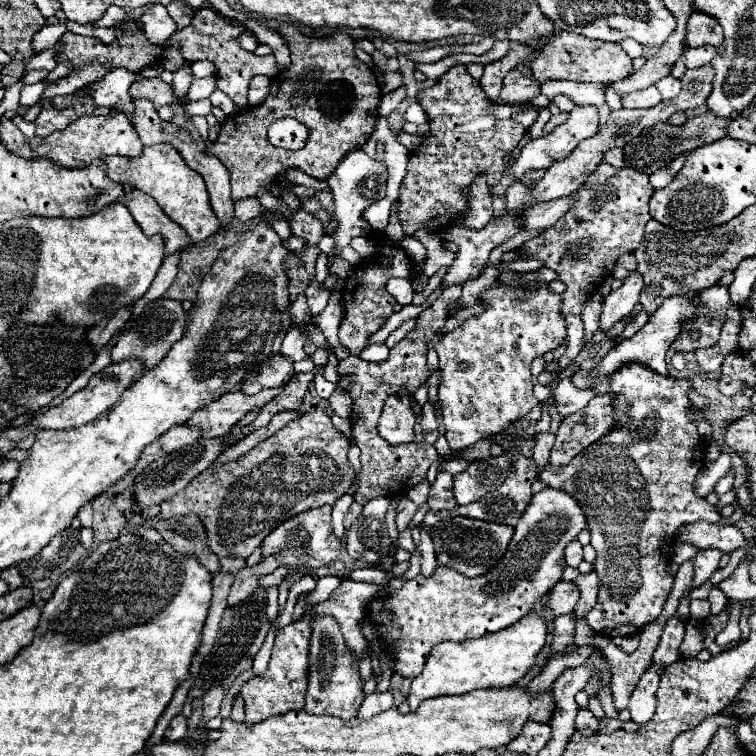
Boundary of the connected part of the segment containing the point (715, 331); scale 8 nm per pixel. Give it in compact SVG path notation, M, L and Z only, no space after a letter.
M714 284L696 296L696 316L684 320L680 326L680 336L672 342L672 352L694 352L698 348L708 348L718 342L720 330L726 320L726 310L732 304L728 288Z

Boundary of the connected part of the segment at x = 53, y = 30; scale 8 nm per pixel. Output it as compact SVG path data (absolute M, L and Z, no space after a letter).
M46 24L44 28L40 28L40 32L36 32L36 36L32 38L32 48L34 48L34 54L46 50L46 48L52 48L60 38L62 34L66 32L68 28L64 24L56 24L56 26L50 26Z

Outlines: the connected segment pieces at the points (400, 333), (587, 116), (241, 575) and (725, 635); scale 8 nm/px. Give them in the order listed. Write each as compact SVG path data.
M412 318L412 320L406 320L402 326L398 326L398 328L388 336L386 346L388 346L388 348L394 348L394 346L396 346L396 344L398 344L398 342L400 342L412 328L414 328L414 324L416 324L416 320Z
M574 106L568 120L560 126L556 126L548 136L530 140L518 154L518 158L514 160L514 164L508 170L510 180L520 180L526 172L534 172L534 170L546 170L550 168L556 160L564 160L564 156L568 156L568 152L572 152L572 148L576 148L576 144L580 144L582 140L586 140L588 136L594 136L598 132L598 110L594 106Z
M270 556L270 558L254 564L252 568L240 570L240 572L236 574L234 584L232 584L232 588L230 588L230 594L228 594L228 608L232 608L232 606L240 604L242 600L246 600L246 598L254 592L254 588L258 586L258 578L264 576L264 574L274 572L276 566L278 566L278 562L274 560L274 556Z
M732 618L732 624L728 624L718 636L716 636L716 644L718 646L730 646L730 644L736 644L740 642L740 626L738 626L738 620L740 618Z

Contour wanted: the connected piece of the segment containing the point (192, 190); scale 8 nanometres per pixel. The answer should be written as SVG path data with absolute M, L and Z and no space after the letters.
M156 144L156 146L144 148L144 152L138 158L108 156L108 160L104 162L106 162L108 178L112 178L118 184L134 186L150 194L170 220L180 224L180 228L186 228L188 238L192 242L202 242L208 236L218 232L220 222L210 208L208 192L202 176L198 172L192 172L192 168L186 166L180 152L176 152L176 148L172 148L170 144Z

